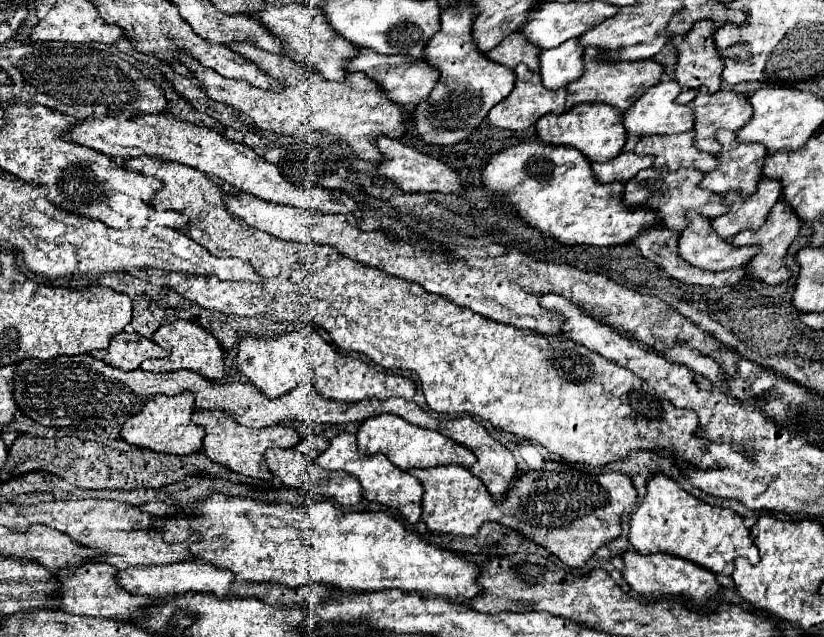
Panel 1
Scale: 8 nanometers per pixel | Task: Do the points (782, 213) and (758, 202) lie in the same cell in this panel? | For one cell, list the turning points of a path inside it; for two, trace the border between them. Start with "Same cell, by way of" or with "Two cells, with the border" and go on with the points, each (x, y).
Two cells, with the border (731, 239), (743, 231), (757, 230), (761, 225), (764, 225), (769, 213), (777, 204), (777, 201), (780, 200)

